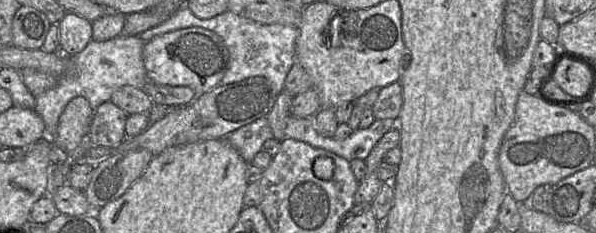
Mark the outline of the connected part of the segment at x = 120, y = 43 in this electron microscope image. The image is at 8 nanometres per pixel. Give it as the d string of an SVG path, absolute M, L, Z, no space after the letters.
M119 35L108 41L91 40L79 53L68 56L67 69L58 79L57 85L35 97L35 112L43 119L46 135L54 139L59 118L66 105L75 97L88 100L95 110L109 101L119 88L130 85L143 89L149 80L142 59L145 42L139 36Z

